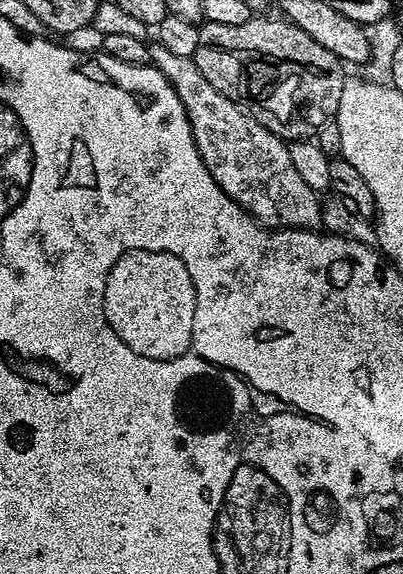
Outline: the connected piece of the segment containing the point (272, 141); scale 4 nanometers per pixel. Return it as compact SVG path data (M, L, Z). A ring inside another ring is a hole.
M153 43L149 45L149 60L169 80L175 95L179 95L179 103L183 103L183 111L187 115L191 135L195 139L195 147L207 171L211 171L215 183L223 187L223 191L232 201L242 205L246 213L253 216L266 229L313 231L320 226L317 225L321 221L321 201L317 198L320 197L318 190L312 189L303 179L303 175L299 175L299 171L295 169L295 163L291 161L289 145L286 142L276 137L267 127L259 124L240 105L227 99L227 95L215 91L215 87L211 87L207 79L203 79L203 71L195 67L192 57L175 55L167 51L167 47Z

